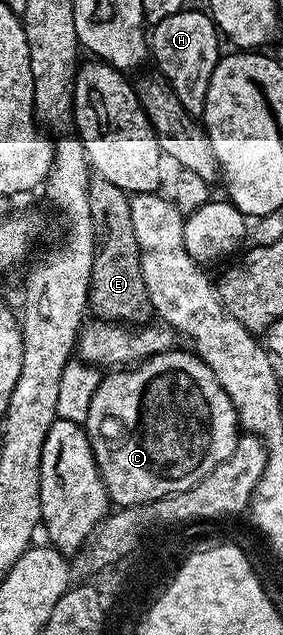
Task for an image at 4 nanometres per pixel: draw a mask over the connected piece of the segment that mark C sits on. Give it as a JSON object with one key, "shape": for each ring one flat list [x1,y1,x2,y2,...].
{"shape":[[171,349,154,355,127,369,112,369,101,378,98,389,90,401,89,415,82,424,84,432,88,434,88,440,94,453,94,461,100,470,100,476,104,482,104,488,108,490,108,498,117,508,140,507,144,503,153,503,155,499,161,499,167,495,177,495,183,491,189,491,194,485,198,485,220,462,224,462,235,451,238,438,238,424,236,422,236,410,230,401,226,390,215,380,211,372,199,356,191,350,178,351]]}

